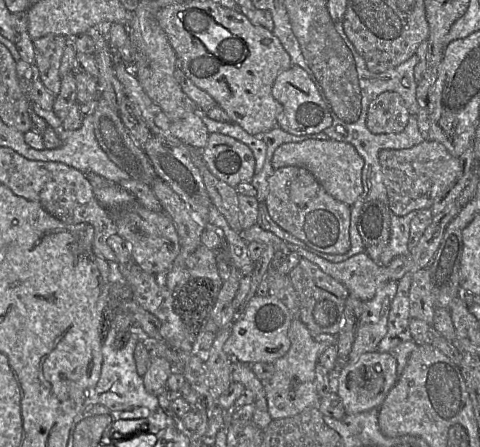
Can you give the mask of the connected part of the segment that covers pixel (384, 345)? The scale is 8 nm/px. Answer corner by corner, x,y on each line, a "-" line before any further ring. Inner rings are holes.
413,272
406,273
399,281
396,295
391,303
388,331
379,342
377,351
388,352
397,345
412,340
409,330
410,288

